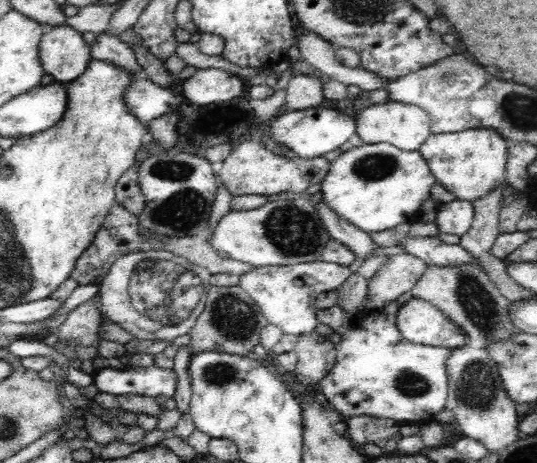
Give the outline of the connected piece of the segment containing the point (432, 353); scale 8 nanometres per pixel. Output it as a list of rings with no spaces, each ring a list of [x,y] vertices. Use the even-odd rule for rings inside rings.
[[[369,312],[357,316],[352,328],[347,330],[336,345],[336,363],[325,378],[317,382],[320,399],[335,409],[343,418],[372,416],[393,419],[401,424],[423,425],[435,420],[436,414],[446,410],[450,377],[447,363],[450,348],[423,346],[406,342],[396,324],[396,315]]]

